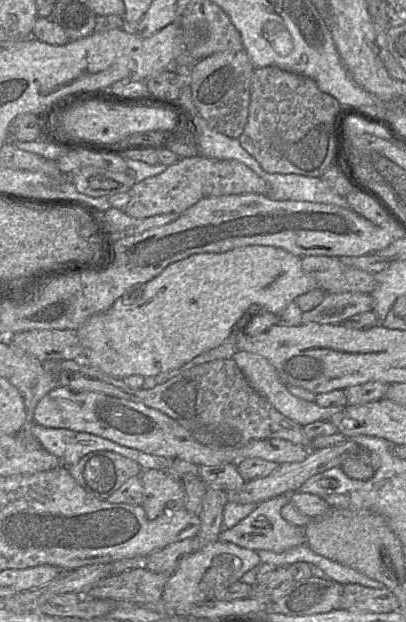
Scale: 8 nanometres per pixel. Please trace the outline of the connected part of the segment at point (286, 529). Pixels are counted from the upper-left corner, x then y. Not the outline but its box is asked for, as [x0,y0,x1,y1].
[218,494,304,553]

